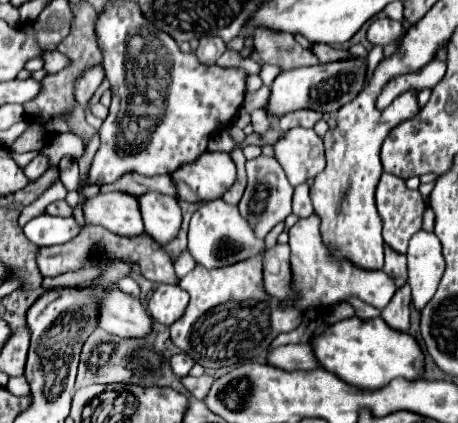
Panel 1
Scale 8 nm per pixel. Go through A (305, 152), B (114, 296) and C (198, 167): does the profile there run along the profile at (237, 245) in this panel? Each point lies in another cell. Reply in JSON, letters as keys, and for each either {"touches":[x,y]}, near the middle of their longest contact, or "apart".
{"A":"apart","B":"apart","C":{"touches":[211,199]}}

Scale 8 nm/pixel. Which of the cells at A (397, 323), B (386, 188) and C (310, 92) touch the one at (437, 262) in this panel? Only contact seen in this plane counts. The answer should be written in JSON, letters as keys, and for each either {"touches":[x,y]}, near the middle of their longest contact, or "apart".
{"A":{"touches":[410,291]},"B":{"touches":[410,239]},"C":"apart"}

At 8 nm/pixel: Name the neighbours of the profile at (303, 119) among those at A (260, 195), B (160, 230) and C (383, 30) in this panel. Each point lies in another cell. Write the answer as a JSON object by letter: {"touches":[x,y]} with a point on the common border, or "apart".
{"A":"apart","B":"apart","C":"apart"}

